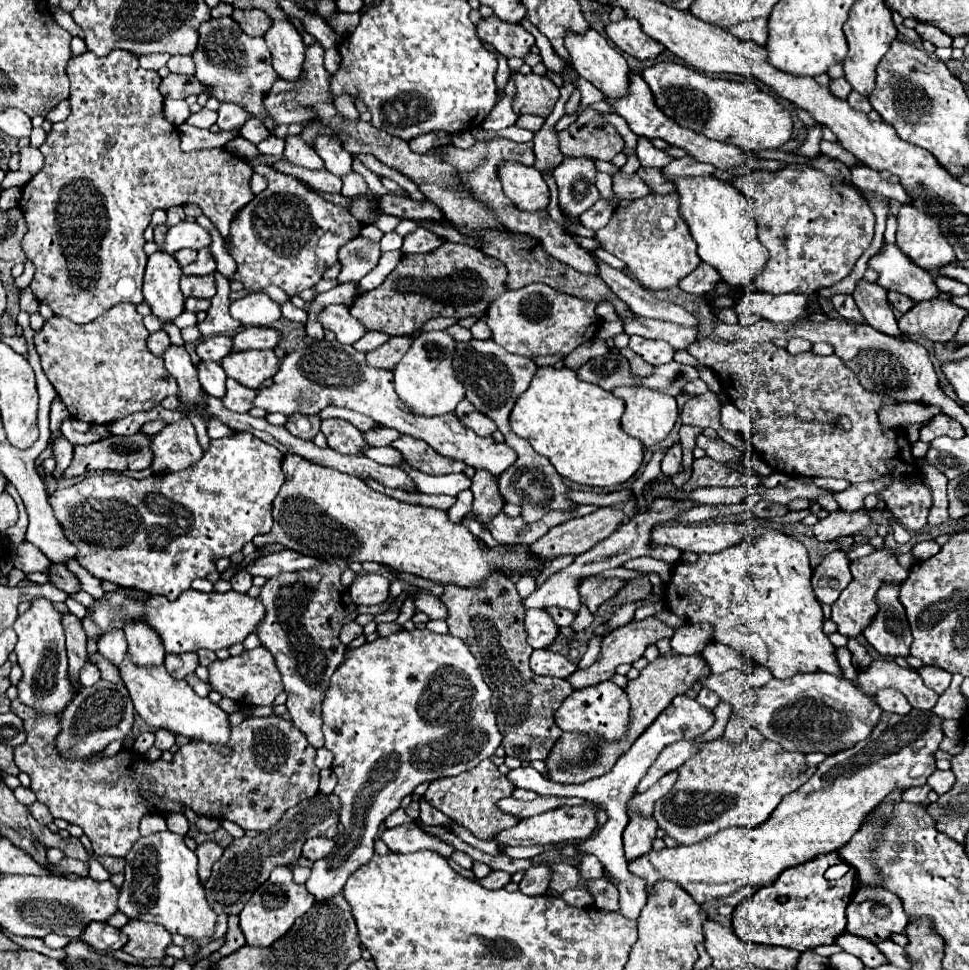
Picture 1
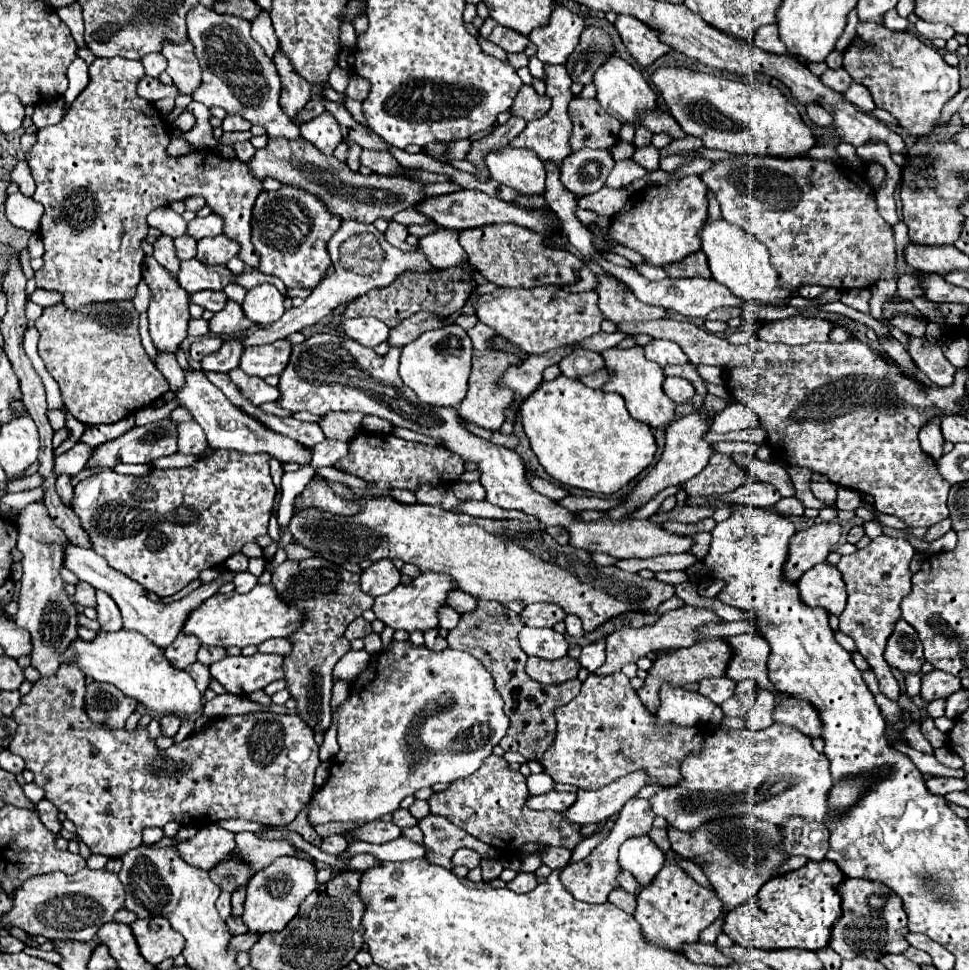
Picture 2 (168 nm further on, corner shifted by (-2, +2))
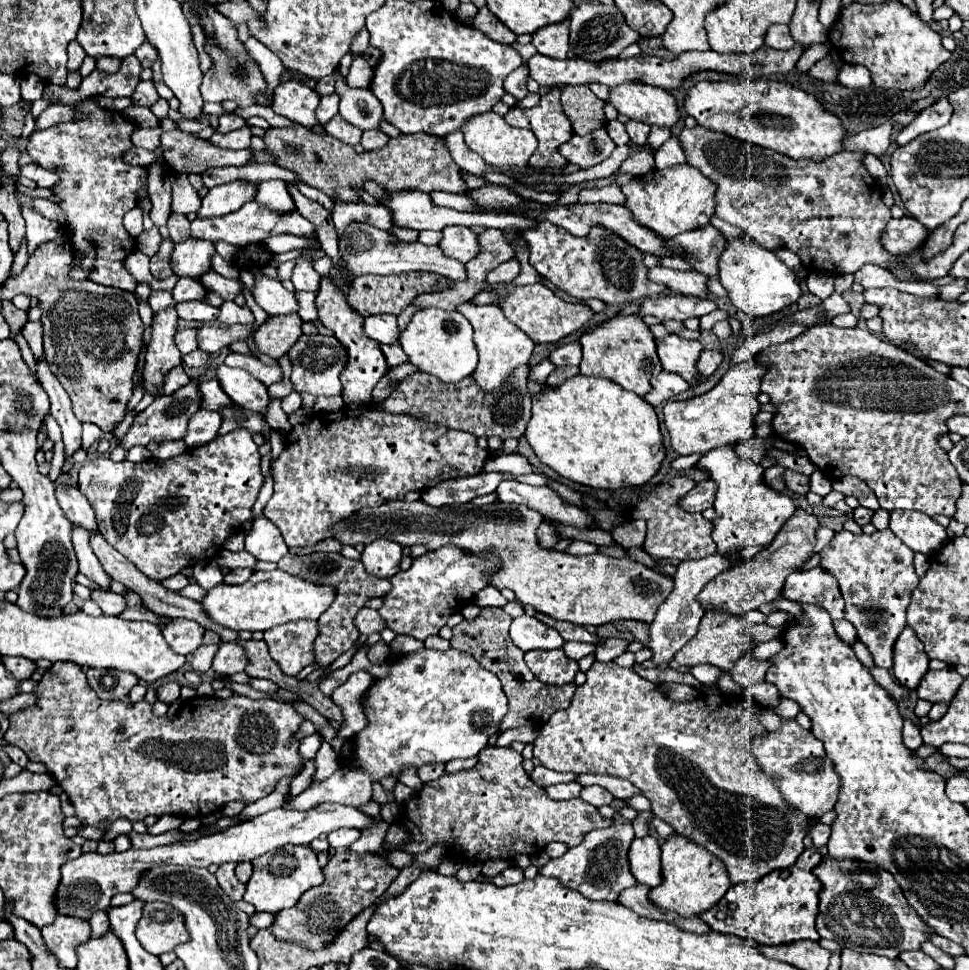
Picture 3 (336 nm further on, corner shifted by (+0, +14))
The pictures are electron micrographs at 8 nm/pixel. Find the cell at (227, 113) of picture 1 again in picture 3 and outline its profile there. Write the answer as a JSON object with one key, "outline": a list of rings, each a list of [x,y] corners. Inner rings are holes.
{"outline":[[[225,113],[225,115],[219,117],[219,127],[217,127],[217,131],[219,131],[219,133],[229,133],[229,131],[241,129],[241,127],[245,127],[245,125],[247,125],[245,119],[241,119],[241,117],[233,115],[233,113]]]}

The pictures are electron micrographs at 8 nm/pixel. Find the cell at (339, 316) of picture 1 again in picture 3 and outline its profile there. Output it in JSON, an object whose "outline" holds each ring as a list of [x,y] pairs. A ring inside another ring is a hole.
{"outline":[[[373,315],[365,319],[365,333],[367,337],[387,343],[387,345],[397,345],[399,343],[399,327],[397,327],[397,317],[395,315]]]}

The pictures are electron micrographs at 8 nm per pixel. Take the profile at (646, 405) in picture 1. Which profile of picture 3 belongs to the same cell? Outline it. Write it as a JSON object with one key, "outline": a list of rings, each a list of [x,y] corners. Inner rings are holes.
{"outline":[[[625,315],[625,317],[609,317],[599,327],[583,333],[579,339],[583,347],[583,359],[579,365],[579,373],[587,377],[603,377],[627,391],[637,393],[643,397],[651,391],[649,379],[661,373],[661,363],[657,357],[655,337],[649,327],[643,323],[639,315]]]}

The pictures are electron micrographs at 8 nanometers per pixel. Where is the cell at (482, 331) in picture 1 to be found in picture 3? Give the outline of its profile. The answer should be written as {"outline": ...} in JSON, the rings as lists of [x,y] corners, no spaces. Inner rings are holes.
{"outline":[[[467,301],[457,309],[467,317],[467,321],[475,329],[475,345],[479,349],[479,365],[473,371],[473,379],[485,391],[497,389],[517,365],[529,363],[529,357],[533,351],[533,341],[521,329],[517,329],[517,325],[509,323],[509,319],[503,315],[499,305],[475,305],[473,301]]]}

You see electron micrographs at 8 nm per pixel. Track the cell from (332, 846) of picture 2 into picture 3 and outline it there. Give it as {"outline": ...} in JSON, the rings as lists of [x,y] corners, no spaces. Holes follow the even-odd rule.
{"outline":[[[337,829],[337,831],[329,833],[327,841],[333,849],[347,849],[359,837],[361,837],[361,831],[357,831],[357,829]]]}

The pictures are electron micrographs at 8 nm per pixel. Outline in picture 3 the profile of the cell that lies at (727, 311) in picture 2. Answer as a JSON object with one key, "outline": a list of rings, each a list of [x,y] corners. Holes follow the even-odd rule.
{"outline":[[[657,295],[649,297],[641,303],[639,315],[655,315],[661,321],[685,321],[689,317],[703,317],[711,311],[715,311],[717,305],[709,299],[701,297],[677,297],[677,295]]]}

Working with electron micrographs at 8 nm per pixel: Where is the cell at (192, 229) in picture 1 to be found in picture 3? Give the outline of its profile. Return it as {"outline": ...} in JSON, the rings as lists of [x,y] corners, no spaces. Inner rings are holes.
{"outline":[[[231,181],[217,185],[209,189],[207,197],[203,199],[203,205],[199,209],[199,215],[213,217],[213,215],[227,215],[245,205],[247,201],[253,201],[257,195],[257,185],[251,181]]]}

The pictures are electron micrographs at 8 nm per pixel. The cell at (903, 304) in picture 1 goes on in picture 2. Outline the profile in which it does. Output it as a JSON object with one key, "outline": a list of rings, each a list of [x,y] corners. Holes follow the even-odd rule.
{"outline":[[[907,271],[905,275],[899,277],[897,281],[897,297],[903,301],[913,301],[915,297],[923,297],[923,291],[919,287],[919,283],[915,281],[915,273]]]}

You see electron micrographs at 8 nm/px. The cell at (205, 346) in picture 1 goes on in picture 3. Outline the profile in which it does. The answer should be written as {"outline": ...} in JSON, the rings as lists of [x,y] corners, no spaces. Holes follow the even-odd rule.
{"outline":[[[183,329],[175,333],[175,345],[179,347],[181,355],[187,355],[197,349],[197,339],[195,339],[195,329]]]}

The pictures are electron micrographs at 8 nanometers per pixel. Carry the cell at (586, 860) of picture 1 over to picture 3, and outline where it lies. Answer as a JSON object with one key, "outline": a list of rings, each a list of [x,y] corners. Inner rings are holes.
{"outline":[[[615,823],[607,829],[595,829],[583,837],[577,847],[567,849],[563,857],[549,859],[547,865],[539,869],[543,877],[555,877],[561,885],[579,891],[583,897],[593,901],[619,901],[619,893],[627,887],[637,885],[637,879],[629,871],[629,845],[633,841],[633,827],[629,823]]]}

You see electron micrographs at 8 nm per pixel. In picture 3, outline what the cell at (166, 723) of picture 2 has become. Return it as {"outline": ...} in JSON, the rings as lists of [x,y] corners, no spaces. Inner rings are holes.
{"outline":[[[167,681],[157,687],[157,697],[159,697],[159,701],[165,701],[171,705],[173,701],[179,699],[179,689],[181,689],[181,685],[177,681]]]}

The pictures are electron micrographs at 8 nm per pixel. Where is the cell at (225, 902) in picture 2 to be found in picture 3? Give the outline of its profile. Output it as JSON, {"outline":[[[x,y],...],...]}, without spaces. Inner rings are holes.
{"outline":[[[225,863],[225,865],[221,865],[219,871],[215,873],[215,877],[217,877],[221,889],[231,897],[232,901],[239,901],[243,899],[243,891],[245,891],[245,889],[243,889],[243,885],[237,881],[237,877],[233,875],[235,865],[237,865],[237,863]]]}

